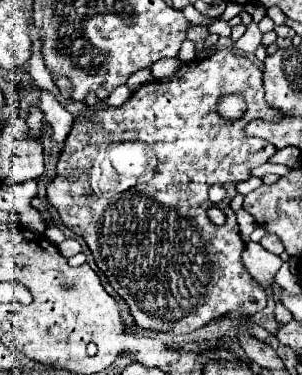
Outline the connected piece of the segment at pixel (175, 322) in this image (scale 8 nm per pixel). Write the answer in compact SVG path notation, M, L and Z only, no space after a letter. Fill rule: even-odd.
M217 50L207 58L181 64L169 78L141 86L123 106L111 108L99 102L93 108L97 110L93 120L75 118L65 140L65 150L57 162L57 176L47 186L47 200L59 212L61 222L87 242L95 264L107 276L113 290L127 302L135 324L157 332L187 334L219 316L235 312L251 316L263 310L267 292L253 282L241 264L245 242L239 236L239 224L229 206L231 196L219 204L207 198L211 184L225 186L247 180L253 168L277 152L271 142L259 138L247 140L243 132L245 124L253 118L267 122L279 122L283 118L281 112L273 112L273 108L265 104L261 70L241 54ZM227 94L237 94L247 102L247 110L239 120L227 120L217 112L217 104ZM209 206L223 208L227 216L223 226L215 226L207 220L205 212Z

